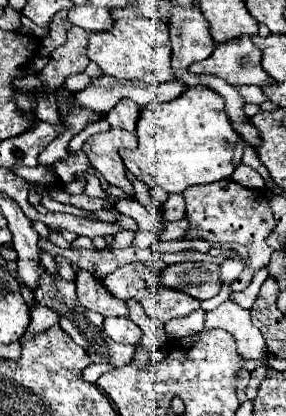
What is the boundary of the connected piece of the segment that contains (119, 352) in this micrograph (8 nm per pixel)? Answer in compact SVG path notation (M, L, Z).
M42 266L42 274L40 274L40 282L38 288L34 290L34 298L40 306L52 308L58 314L58 324L60 328L82 348L86 348L86 354L92 358L92 362L108 362L116 368L126 366L132 362L134 356L134 346L122 346L116 344L114 340L110 340L110 336L106 336L102 324L104 324L104 316L86 310L84 306L80 306L78 298L76 298L76 284L74 282L66 282L62 280L62 276L52 276L44 266Z

